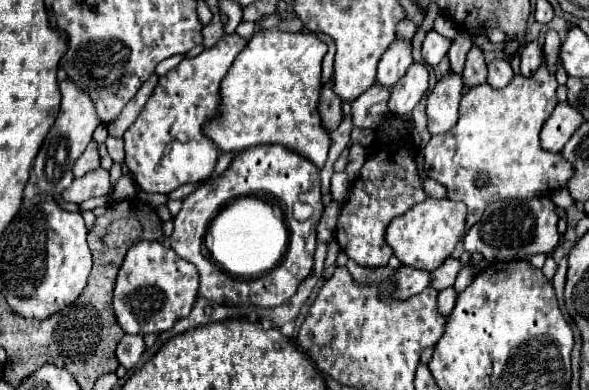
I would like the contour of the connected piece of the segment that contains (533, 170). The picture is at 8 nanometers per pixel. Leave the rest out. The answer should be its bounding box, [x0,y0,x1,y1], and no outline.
[425,61,573,227]

